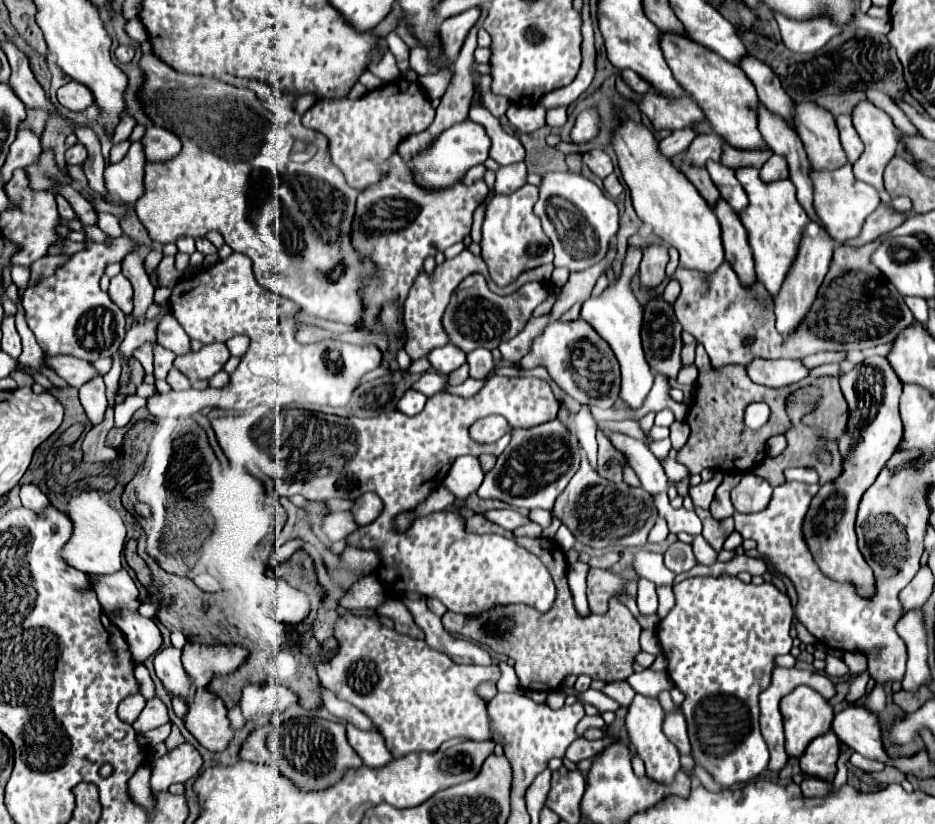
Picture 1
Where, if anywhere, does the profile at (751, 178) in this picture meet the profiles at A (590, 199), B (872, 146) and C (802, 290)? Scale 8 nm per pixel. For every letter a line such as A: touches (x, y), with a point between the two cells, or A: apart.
A: apart
B: apart
C: touches (794, 260)

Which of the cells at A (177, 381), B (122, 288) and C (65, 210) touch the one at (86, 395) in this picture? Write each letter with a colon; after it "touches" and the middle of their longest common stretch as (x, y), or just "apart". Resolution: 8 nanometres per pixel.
A: apart
B: apart
C: apart

